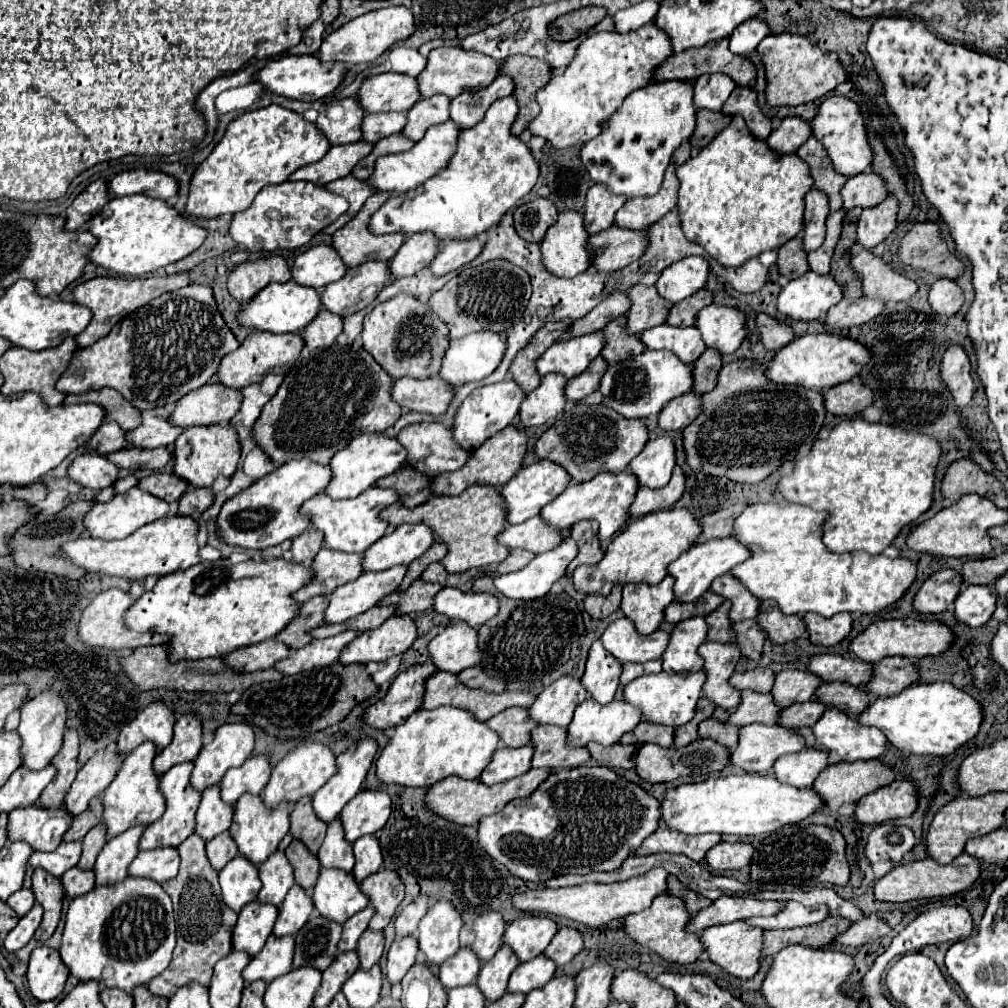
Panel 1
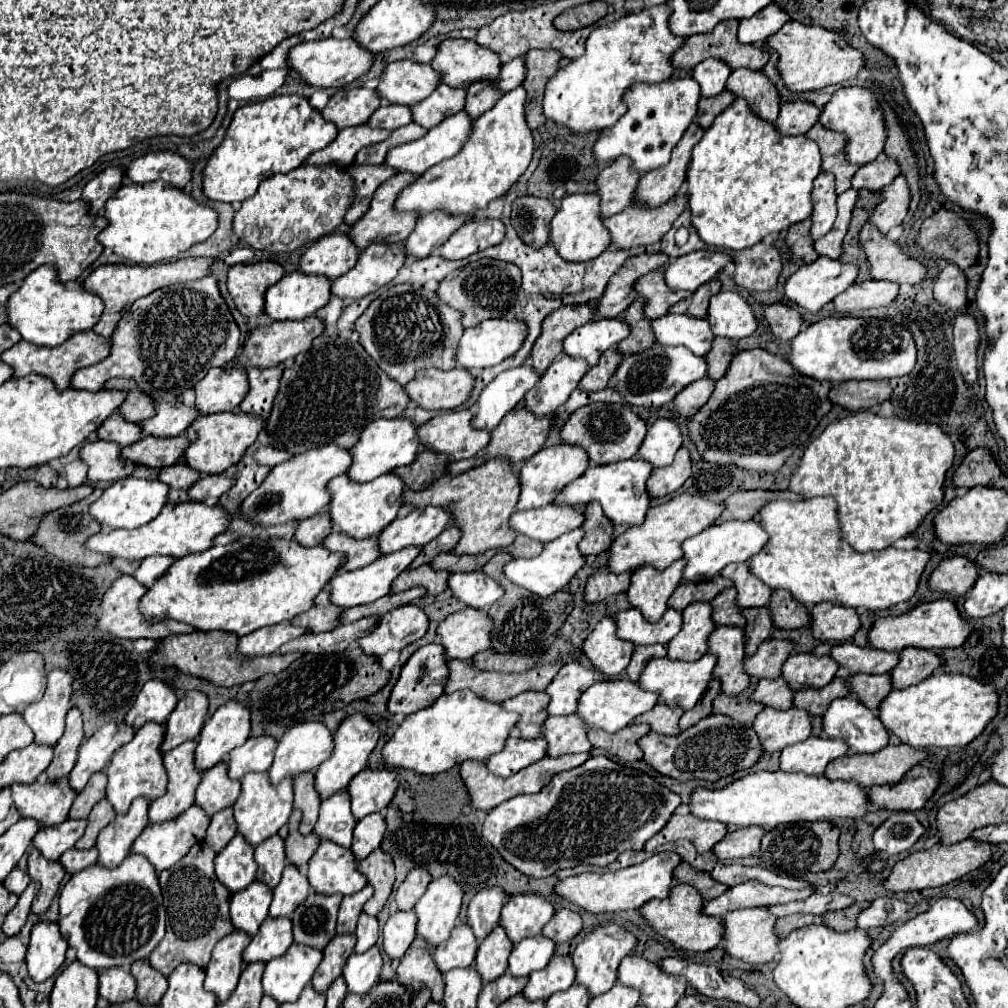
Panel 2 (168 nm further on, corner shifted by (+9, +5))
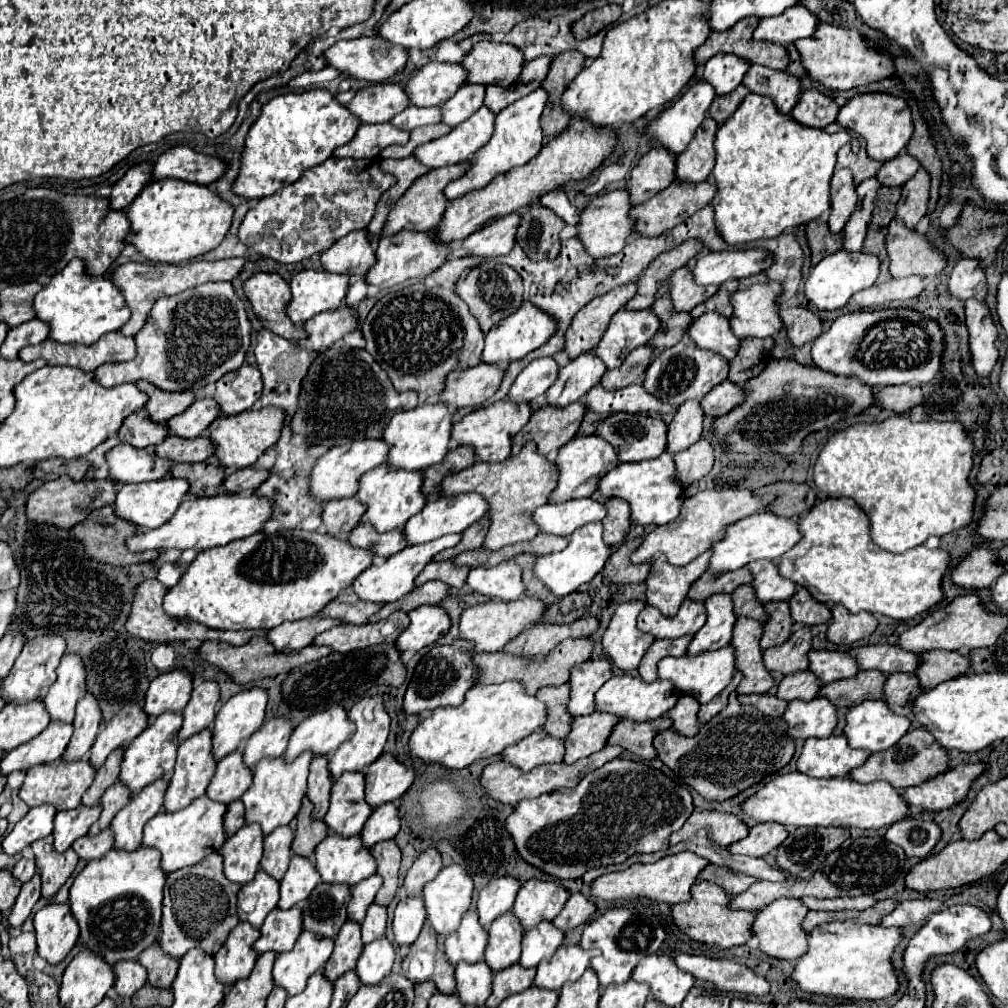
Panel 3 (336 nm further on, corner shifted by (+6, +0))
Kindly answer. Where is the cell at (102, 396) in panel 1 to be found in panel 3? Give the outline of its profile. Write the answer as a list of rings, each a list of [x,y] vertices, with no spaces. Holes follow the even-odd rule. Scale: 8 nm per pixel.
[[[138,381],[136,387],[148,395],[148,403],[144,405],[144,409],[148,411],[148,417],[154,423],[162,423],[168,421],[170,417],[182,413],[192,401],[194,401],[194,393],[186,391],[186,393],[166,393],[158,387],[154,387],[152,383],[146,381]],[[180,405],[180,411],[178,411]]]

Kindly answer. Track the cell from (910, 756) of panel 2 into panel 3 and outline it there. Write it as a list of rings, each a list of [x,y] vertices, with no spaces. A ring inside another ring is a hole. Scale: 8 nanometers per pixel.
[[[912,729],[908,731],[896,747],[892,747],[890,751],[882,751],[882,753],[874,753],[866,759],[866,763],[858,769],[852,769],[848,773],[850,779],[858,781],[858,783],[872,783],[872,781],[888,781],[892,787],[896,789],[906,789],[918,783],[924,783],[926,779],[944,773],[948,767],[948,757],[946,757],[946,749],[938,747],[938,743],[934,743],[934,737],[930,733],[926,733],[924,729]]]

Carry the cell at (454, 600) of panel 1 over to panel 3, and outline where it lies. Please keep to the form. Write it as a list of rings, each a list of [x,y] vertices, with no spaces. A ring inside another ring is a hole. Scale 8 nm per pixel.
[[[502,561],[498,567],[492,569],[470,569],[466,585],[474,593],[484,595],[490,601],[514,601],[524,595],[520,575],[522,573],[518,571],[518,565],[514,561]]]

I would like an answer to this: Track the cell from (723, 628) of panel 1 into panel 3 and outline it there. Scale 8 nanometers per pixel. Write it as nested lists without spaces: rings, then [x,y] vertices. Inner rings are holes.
[[[742,585],[732,593],[732,601],[734,601],[734,613],[736,617],[752,617],[760,623],[766,621],[766,611],[762,607],[762,603],[758,603],[754,599],[754,591],[750,585]]]

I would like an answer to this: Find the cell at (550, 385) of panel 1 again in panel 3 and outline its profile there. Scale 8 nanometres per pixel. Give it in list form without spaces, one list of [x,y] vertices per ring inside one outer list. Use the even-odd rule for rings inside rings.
[[[582,353],[578,359],[560,367],[554,387],[546,391],[546,401],[550,407],[566,407],[580,401],[590,387],[594,387],[604,375],[606,365],[594,353]]]

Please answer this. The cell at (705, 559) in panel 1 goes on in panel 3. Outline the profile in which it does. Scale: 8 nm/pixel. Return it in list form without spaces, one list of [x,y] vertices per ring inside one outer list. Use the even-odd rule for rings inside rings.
[[[754,513],[746,519],[740,519],[724,529],[724,537],[716,543],[712,543],[710,551],[712,557],[708,561],[708,571],[714,575],[726,573],[726,571],[736,571],[746,567],[746,563],[756,561],[756,559],[768,559],[776,561],[780,559],[794,543],[798,543],[800,533],[796,529],[796,521],[792,519],[782,519],[770,513]]]

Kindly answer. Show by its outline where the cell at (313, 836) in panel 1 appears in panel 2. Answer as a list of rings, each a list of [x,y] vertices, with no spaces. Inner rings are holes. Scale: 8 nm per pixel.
[[[299,774],[295,780],[295,808],[303,812],[301,828],[303,834],[313,832],[313,826],[317,822],[319,806],[321,806],[321,796],[315,790],[315,776],[313,774]]]

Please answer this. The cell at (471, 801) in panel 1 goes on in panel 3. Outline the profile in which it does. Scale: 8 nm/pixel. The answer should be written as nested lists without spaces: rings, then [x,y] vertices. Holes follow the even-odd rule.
[[[606,745],[604,749],[572,763],[572,765],[566,765],[566,763],[554,763],[554,765],[542,765],[542,767],[536,767],[534,771],[530,773],[522,773],[518,771],[516,767],[510,767],[508,763],[502,763],[502,761],[494,761],[490,765],[486,765],[482,769],[482,775],[480,775],[480,785],[484,789],[484,793],[488,797],[492,797],[494,801],[498,803],[504,803],[504,805],[516,805],[518,801],[522,799],[534,799],[534,797],[540,797],[544,793],[550,793],[550,791],[556,791],[556,789],[562,789],[562,787],[576,787],[578,781],[588,775],[590,771],[602,767],[604,763],[608,763],[610,759],[614,757],[620,757],[622,755],[622,747],[610,747]]]

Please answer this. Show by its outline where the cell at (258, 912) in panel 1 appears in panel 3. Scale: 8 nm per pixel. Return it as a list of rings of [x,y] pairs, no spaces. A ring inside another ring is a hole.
[[[262,869],[254,877],[254,883],[248,883],[238,891],[238,917],[244,923],[260,929],[266,915],[276,909],[280,883],[266,875]]]

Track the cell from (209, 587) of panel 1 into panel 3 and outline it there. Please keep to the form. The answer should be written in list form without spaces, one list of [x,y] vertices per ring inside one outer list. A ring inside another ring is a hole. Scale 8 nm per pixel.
[[[276,531],[272,535],[254,533],[250,537],[228,543],[226,547],[214,547],[200,551],[198,557],[188,565],[180,581],[168,589],[162,599],[162,609],[170,617],[190,619],[210,629],[272,629],[284,621],[298,621],[318,615],[318,611],[338,595],[338,591],[350,587],[350,583],[372,563],[374,555],[350,547],[346,541],[322,533],[308,531]]]

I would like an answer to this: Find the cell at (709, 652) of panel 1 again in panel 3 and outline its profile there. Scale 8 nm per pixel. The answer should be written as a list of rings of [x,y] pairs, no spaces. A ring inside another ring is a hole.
[[[738,619],[732,631],[730,645],[734,647],[736,655],[736,669],[744,673],[742,683],[736,687],[736,693],[768,693],[774,687],[772,675],[762,665],[762,651],[760,651],[760,635],[762,625],[754,619]]]

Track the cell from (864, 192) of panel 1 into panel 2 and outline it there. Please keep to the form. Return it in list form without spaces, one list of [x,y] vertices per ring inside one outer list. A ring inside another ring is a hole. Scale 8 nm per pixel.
[[[883,158],[883,160],[873,160],[869,164],[863,164],[857,174],[853,176],[853,188],[861,190],[881,190],[887,184],[891,184],[897,176],[901,174],[899,164],[891,158]]]

